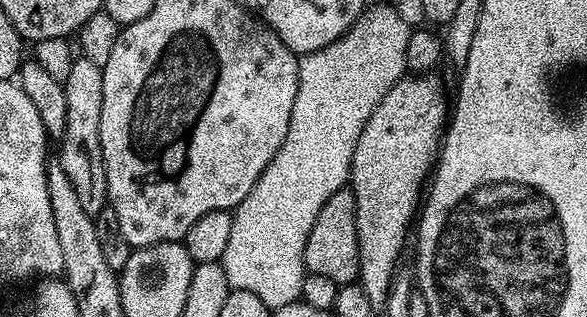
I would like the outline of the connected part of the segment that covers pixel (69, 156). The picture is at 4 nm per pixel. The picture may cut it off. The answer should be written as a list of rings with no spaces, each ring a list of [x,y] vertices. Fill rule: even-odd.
[[[78,56],[74,59],[74,70],[64,83],[68,96],[68,120],[60,139],[62,151],[57,161],[68,174],[76,197],[80,200],[80,208],[84,212],[95,215],[108,204],[106,196],[106,173],[104,172],[104,156],[100,148],[100,112],[104,100],[104,80],[102,68],[92,64],[92,60]]]

